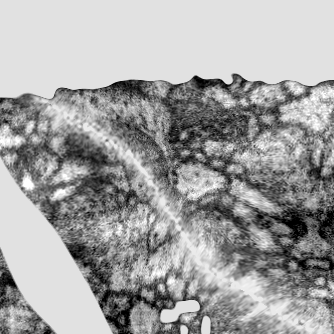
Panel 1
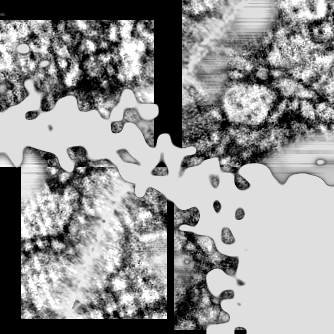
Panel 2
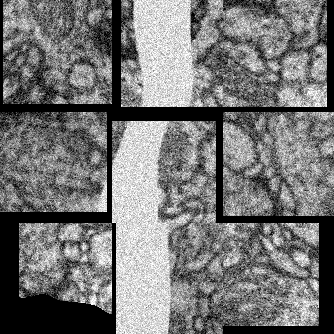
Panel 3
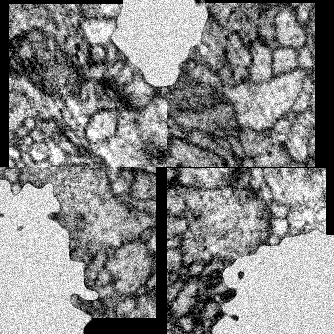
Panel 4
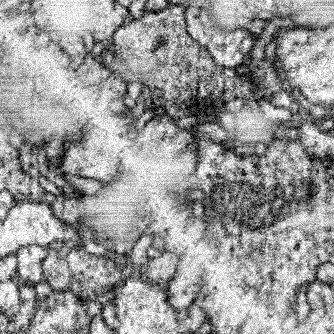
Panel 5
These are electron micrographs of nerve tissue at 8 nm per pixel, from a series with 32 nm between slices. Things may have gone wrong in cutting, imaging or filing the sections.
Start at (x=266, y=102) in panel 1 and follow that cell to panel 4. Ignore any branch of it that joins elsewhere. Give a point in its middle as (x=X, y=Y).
(x=239, y=58)

